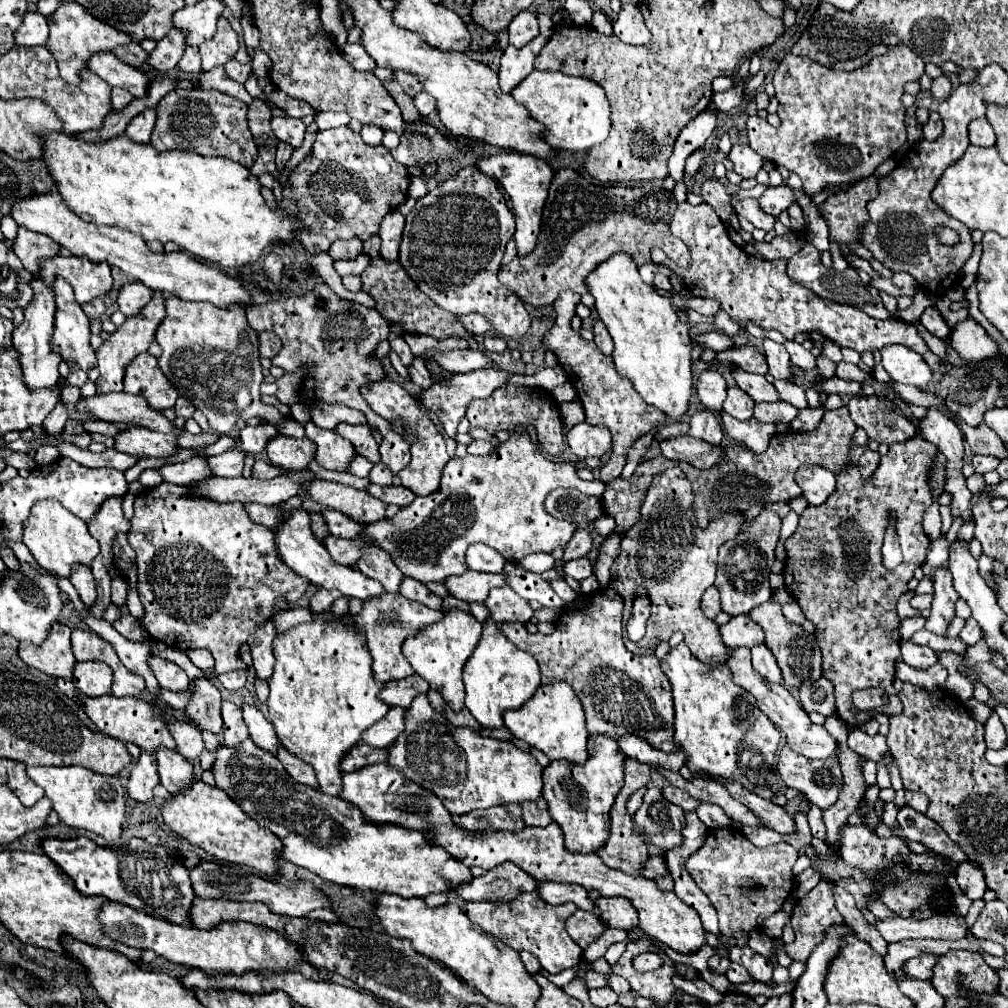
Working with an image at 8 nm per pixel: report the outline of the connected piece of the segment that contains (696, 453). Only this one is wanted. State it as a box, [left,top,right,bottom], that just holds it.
[661,436,723,468]

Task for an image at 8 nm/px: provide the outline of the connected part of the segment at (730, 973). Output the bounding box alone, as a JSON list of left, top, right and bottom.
[725,962,747,984]

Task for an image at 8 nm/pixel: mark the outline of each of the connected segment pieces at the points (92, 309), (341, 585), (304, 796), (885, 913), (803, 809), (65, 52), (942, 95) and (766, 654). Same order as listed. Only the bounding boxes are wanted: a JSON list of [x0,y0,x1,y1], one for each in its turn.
[[83,298,105,320],[275,510,383,600],[211,738,471,898],[867,896,895,920],[783,796,811,818],[47,2,131,84],[931,76,951,100],[751,644,783,684]]

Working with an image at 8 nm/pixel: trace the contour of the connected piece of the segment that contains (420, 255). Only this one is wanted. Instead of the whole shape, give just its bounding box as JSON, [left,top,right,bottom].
[399,166,531,338]

